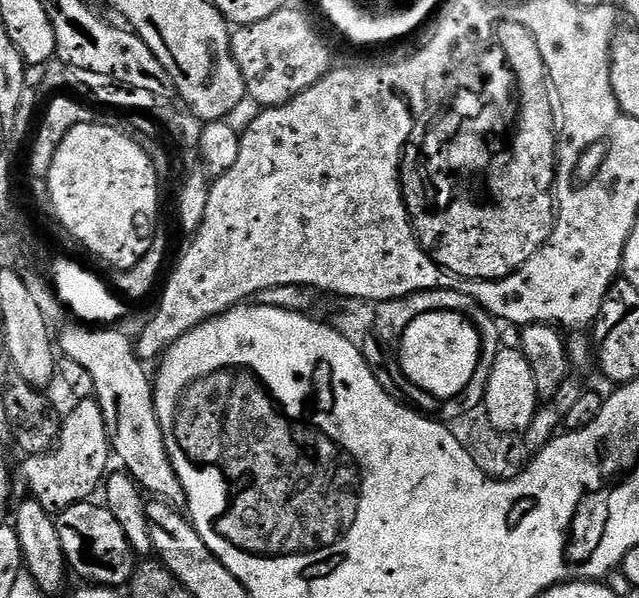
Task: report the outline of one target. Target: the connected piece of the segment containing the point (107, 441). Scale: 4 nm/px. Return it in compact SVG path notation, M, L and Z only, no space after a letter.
M98 400L80 401L74 406L71 414L62 418L62 429L59 440L51 449L45 453L36 456L34 459L27 459L23 465L23 481L32 489L34 496L46 505L52 511L62 511L73 504L79 504L82 501L94 498L95 488L104 484L109 470L112 468L111 457L113 461L113 433L109 428L109 422L104 408Z

